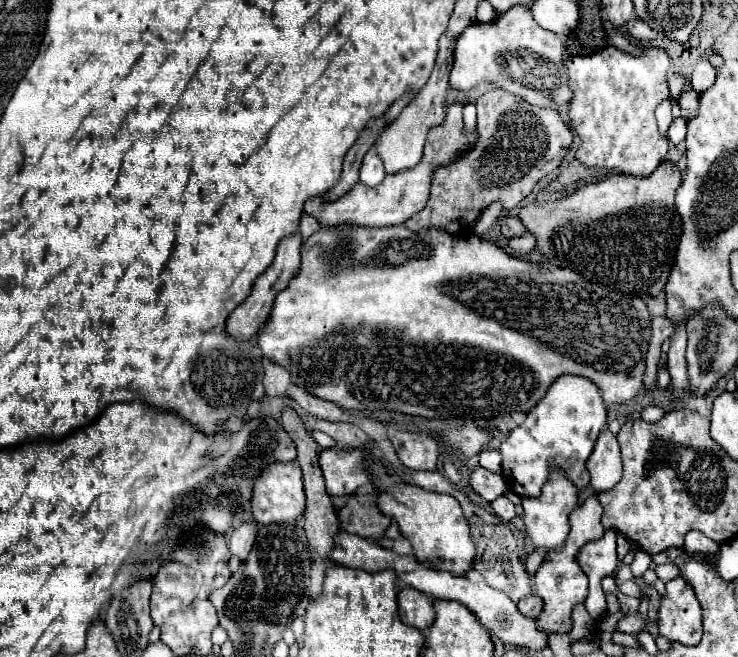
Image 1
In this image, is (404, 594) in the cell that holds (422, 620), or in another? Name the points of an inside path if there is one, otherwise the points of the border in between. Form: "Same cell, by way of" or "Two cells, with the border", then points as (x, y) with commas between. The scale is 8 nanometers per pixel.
Same cell, by way of (422, 601)

